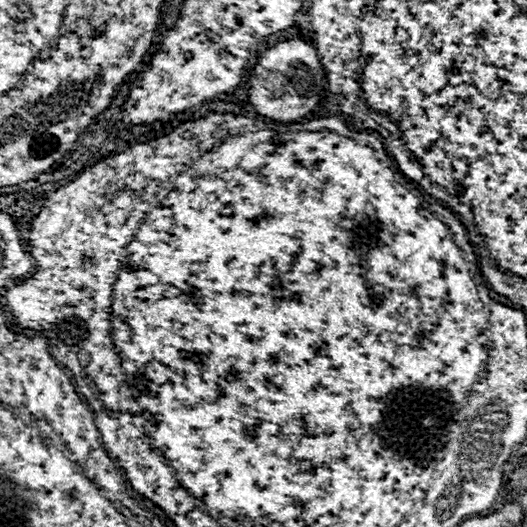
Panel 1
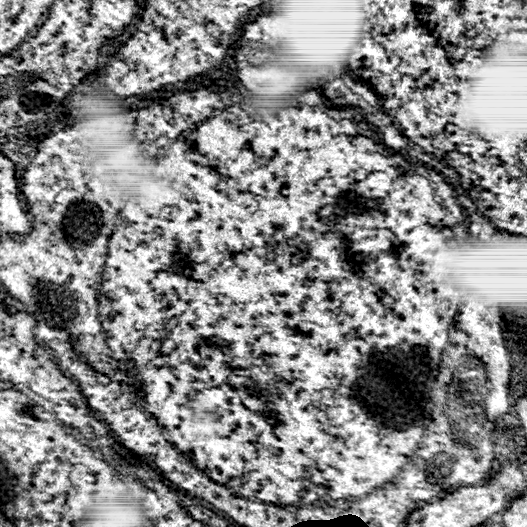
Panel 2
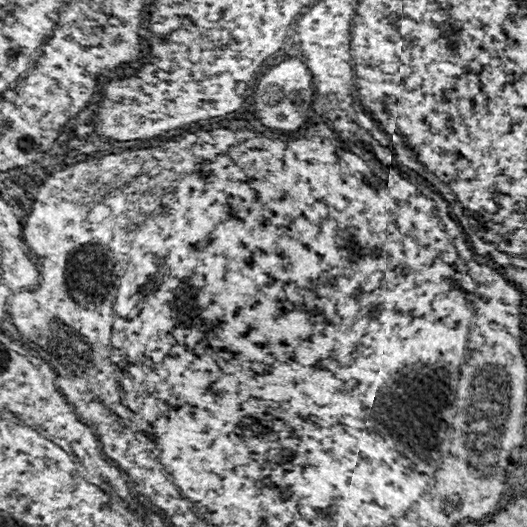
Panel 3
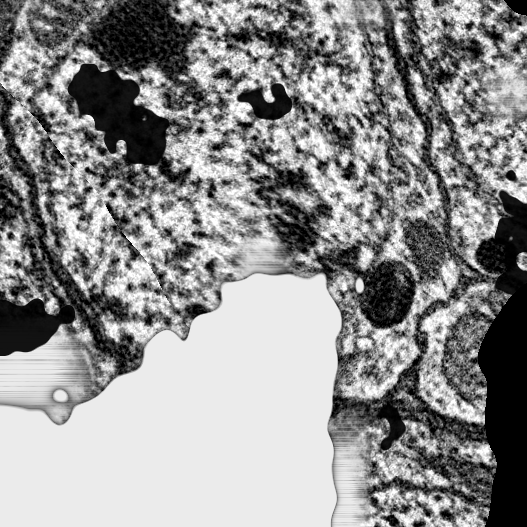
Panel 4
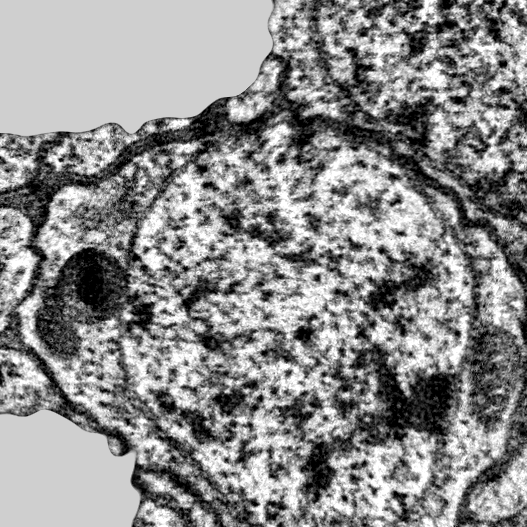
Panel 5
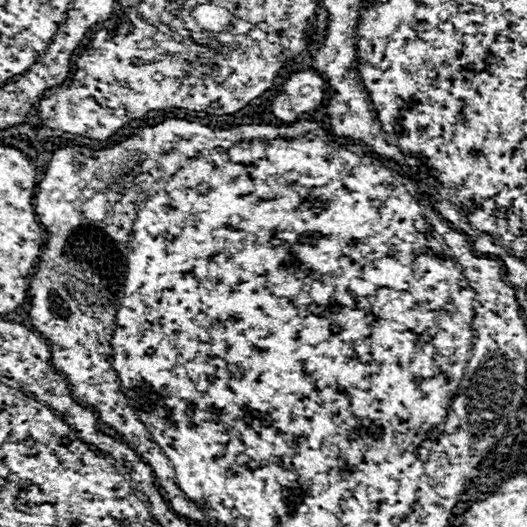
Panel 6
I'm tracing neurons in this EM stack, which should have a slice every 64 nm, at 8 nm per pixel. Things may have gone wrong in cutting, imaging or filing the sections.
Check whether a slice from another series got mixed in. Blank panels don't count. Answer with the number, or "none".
none

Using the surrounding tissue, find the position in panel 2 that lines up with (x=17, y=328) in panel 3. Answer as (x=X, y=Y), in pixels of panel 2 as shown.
(x=0, y=274)

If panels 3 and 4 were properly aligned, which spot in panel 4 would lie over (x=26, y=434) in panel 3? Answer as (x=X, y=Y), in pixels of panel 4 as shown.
(x=490, y=179)

